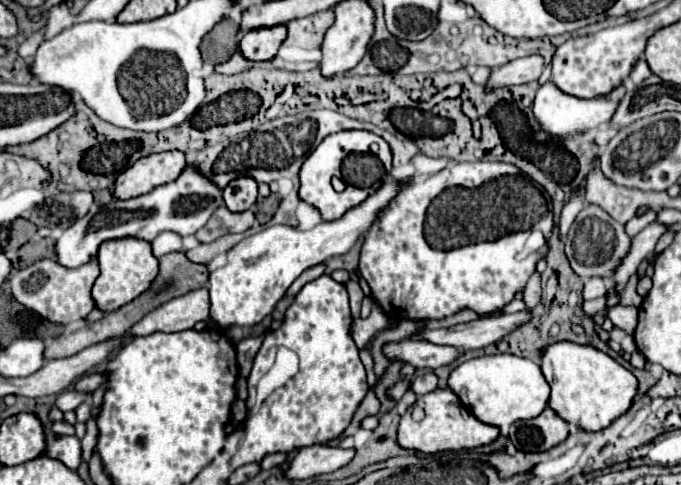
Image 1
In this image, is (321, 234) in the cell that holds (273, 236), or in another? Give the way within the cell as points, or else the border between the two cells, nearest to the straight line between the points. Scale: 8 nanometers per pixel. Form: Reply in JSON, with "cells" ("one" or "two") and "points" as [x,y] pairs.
{"cells":"one","points":[[297,235]]}

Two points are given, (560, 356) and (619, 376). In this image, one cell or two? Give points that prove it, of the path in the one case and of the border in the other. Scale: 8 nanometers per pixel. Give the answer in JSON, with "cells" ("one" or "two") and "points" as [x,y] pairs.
{"cells":"one","points":[[589,368]]}

